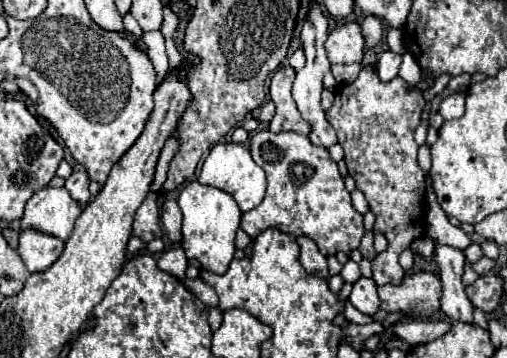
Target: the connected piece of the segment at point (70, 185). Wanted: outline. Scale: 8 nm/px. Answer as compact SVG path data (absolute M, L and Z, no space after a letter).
M76 170L64 184L64 188L72 194L74 200L78 200L80 204L86 204L90 200L90 190L88 190L90 178L86 170Z

